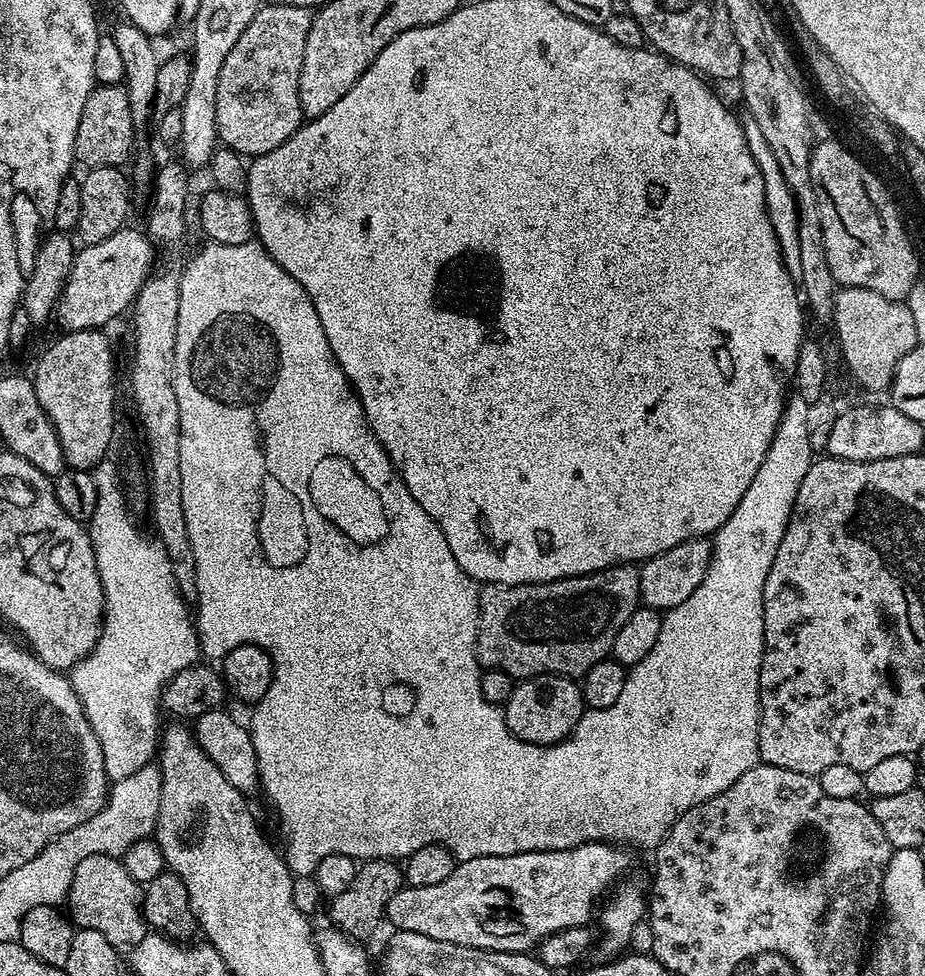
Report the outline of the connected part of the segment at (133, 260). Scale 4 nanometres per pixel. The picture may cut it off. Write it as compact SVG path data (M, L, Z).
M133 226L118 229L102 242L85 244L72 258L70 274L56 304L54 324L64 332L107 329L111 320L131 309L138 290L154 271L157 249L143 231Z

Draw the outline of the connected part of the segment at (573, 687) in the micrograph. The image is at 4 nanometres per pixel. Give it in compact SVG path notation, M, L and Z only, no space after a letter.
M553 675L531 676L528 680L519 681L502 707L508 729L518 738L531 744L557 744L560 740L567 740L569 734L578 726L578 722L586 710L579 683L571 676Z

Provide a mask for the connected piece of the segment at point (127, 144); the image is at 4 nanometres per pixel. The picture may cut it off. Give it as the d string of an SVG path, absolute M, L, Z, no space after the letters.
M102 84L93 88L86 98L86 106L82 106L82 122L78 122L78 134L74 138L76 147L74 156L77 161L84 163L85 169L89 168L120 168L129 163L133 155L132 142L136 139L133 130L134 118L130 118L130 98L124 84Z

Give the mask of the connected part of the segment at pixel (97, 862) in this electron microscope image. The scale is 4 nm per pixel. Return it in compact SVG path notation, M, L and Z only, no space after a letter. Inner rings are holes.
M94 854L78 862L70 882L66 912L77 929L98 930L118 950L135 948L146 934L142 885L126 874L124 863L114 856Z

